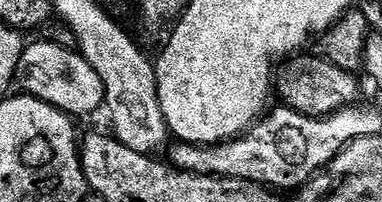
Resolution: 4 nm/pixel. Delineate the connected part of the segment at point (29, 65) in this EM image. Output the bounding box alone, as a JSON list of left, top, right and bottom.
[16,39,104,119]

